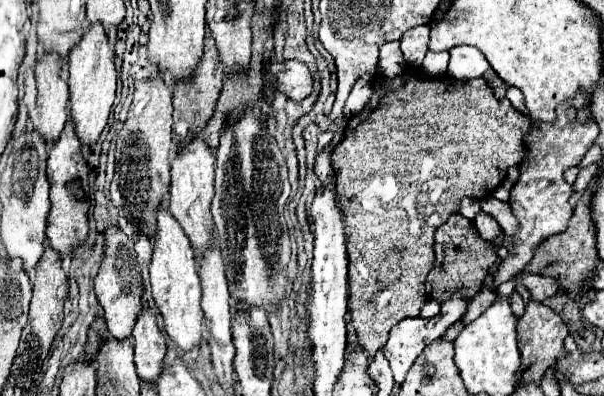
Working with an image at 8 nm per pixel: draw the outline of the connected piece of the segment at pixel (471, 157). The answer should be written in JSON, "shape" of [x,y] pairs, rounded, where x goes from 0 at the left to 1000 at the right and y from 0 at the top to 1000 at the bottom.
{"shape":[[[674,164],[671,179],[651,199],[641,199],[634,189],[618,194],[618,245],[608,255],[608,265],[581,290],[575,326],[571,326],[571,351],[558,371],[555,386],[555,422],[558,422],[558,487],[561,487],[561,523],[568,533],[568,563],[571,563],[571,593],[575,593],[575,644],[578,644],[578,790],[581,790],[581,821],[591,836],[591,856],[598,876],[611,891],[611,907],[618,907],[621,886],[631,881],[641,856],[644,856],[644,831],[657,821],[671,801],[694,801],[697,770],[704,765],[704,705],[707,689],[717,674],[720,639],[717,639],[717,593],[720,578],[737,563],[750,538],[760,538],[763,503],[806,503],[820,487],[820,477],[836,457],[839,427],[846,417],[859,417],[873,386],[869,366],[869,341],[879,326],[879,301],[859,285],[839,245],[823,250],[816,225],[806,215],[800,194],[793,199],[776,199],[776,205],[757,205],[743,189],[730,194],[714,194],[704,189],[694,169]]]}

